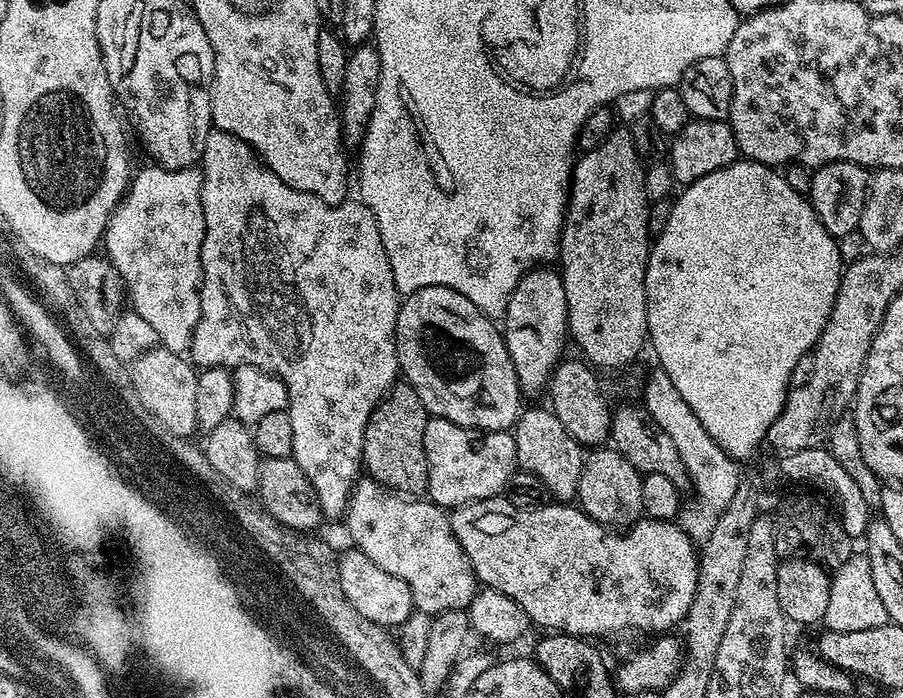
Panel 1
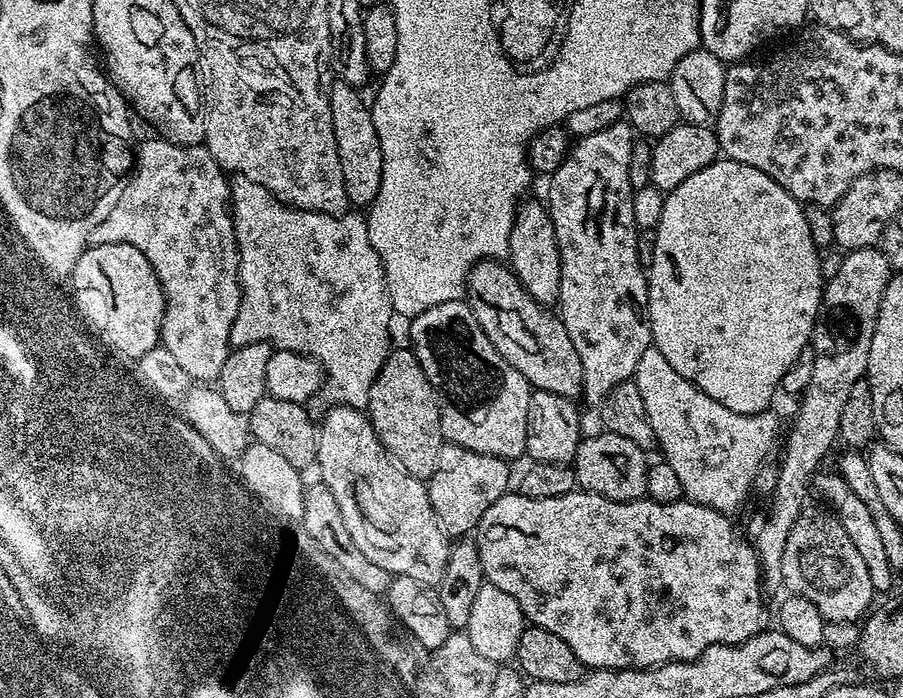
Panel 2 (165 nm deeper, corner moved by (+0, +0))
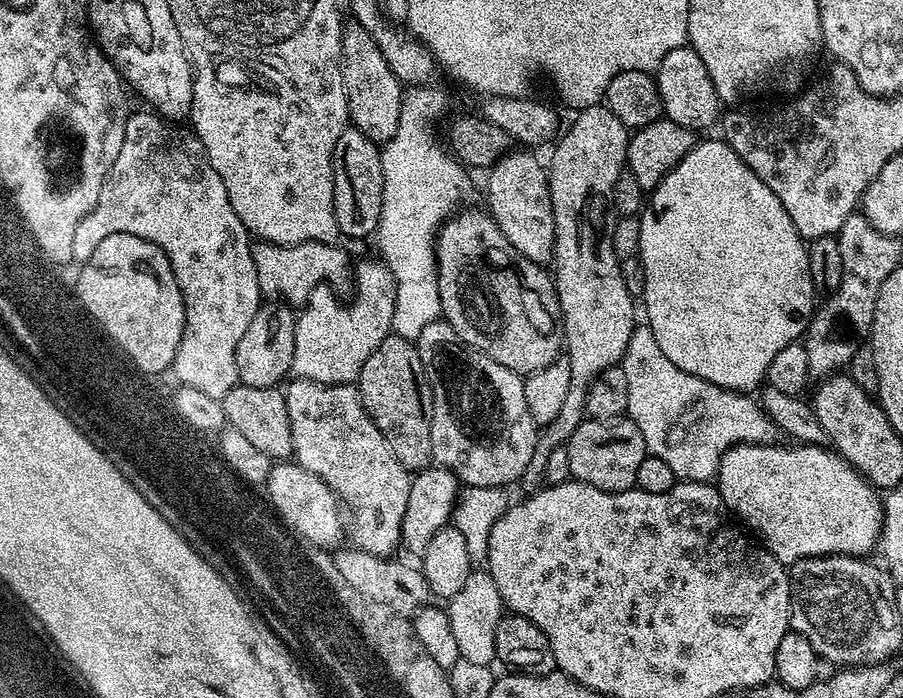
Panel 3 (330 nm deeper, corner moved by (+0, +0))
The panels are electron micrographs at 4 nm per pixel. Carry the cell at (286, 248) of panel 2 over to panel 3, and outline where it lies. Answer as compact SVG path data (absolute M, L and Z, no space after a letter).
M260 242L253 247L254 270L258 270L258 286L264 298L275 298L289 306L303 306L308 296L320 284L341 290L354 276L354 268L348 265L348 256L335 243L302 242L301 244L270 244Z

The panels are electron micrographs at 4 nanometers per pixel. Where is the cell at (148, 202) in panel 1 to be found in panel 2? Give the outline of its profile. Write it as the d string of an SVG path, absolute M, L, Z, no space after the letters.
M155 139L141 148L139 145L134 175L125 183L122 198L114 202L114 210L94 226L91 243L129 244L146 254L164 291L164 321L160 327L163 346L174 354L192 382L212 382L219 377L222 362L228 357L230 330L240 305L240 255L230 215L230 180L203 143L175 144Z

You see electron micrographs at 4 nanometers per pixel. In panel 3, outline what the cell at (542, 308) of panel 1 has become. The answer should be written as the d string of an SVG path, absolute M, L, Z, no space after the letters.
M512 150L500 157L491 168L487 169L488 176L488 205L486 211L492 221L506 234L506 240L518 254L530 258L530 262L544 266L553 259L556 250L556 235L554 234L554 210L550 202L550 186L548 173L543 163L539 164L528 150Z

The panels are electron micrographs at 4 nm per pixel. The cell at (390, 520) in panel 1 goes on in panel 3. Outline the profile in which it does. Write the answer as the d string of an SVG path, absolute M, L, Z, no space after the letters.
M293 379L292 385L286 388L286 410L290 414L290 430L294 438L295 463L300 464L306 471L321 480L341 505L348 507L346 520L352 525L348 532L352 535L351 542L357 549L370 555L388 558L393 555L395 548L401 547L400 530L402 518L406 514L406 501L410 498L412 476L409 469L404 468L394 458L386 438L374 426L374 422L364 409L359 391L347 384L319 384L309 380Z

